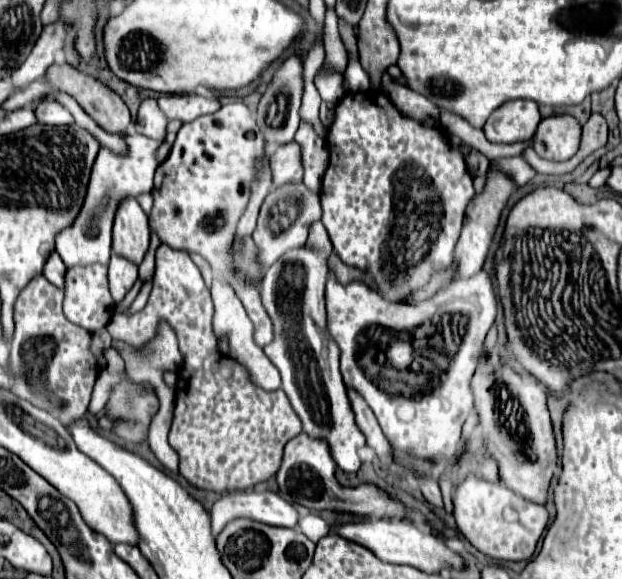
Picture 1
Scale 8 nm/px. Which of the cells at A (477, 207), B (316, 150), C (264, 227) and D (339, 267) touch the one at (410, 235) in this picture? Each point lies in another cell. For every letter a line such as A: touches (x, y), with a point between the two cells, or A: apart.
A: touches (460, 231)
B: touches (327, 164)
C: touches (320, 206)
D: touches (350, 265)

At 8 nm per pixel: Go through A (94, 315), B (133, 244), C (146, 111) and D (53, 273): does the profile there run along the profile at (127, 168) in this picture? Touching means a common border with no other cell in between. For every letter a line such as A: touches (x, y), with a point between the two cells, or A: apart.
A: touches (83, 266)
B: touches (120, 201)
C: touches (146, 135)
D: touches (61, 259)

